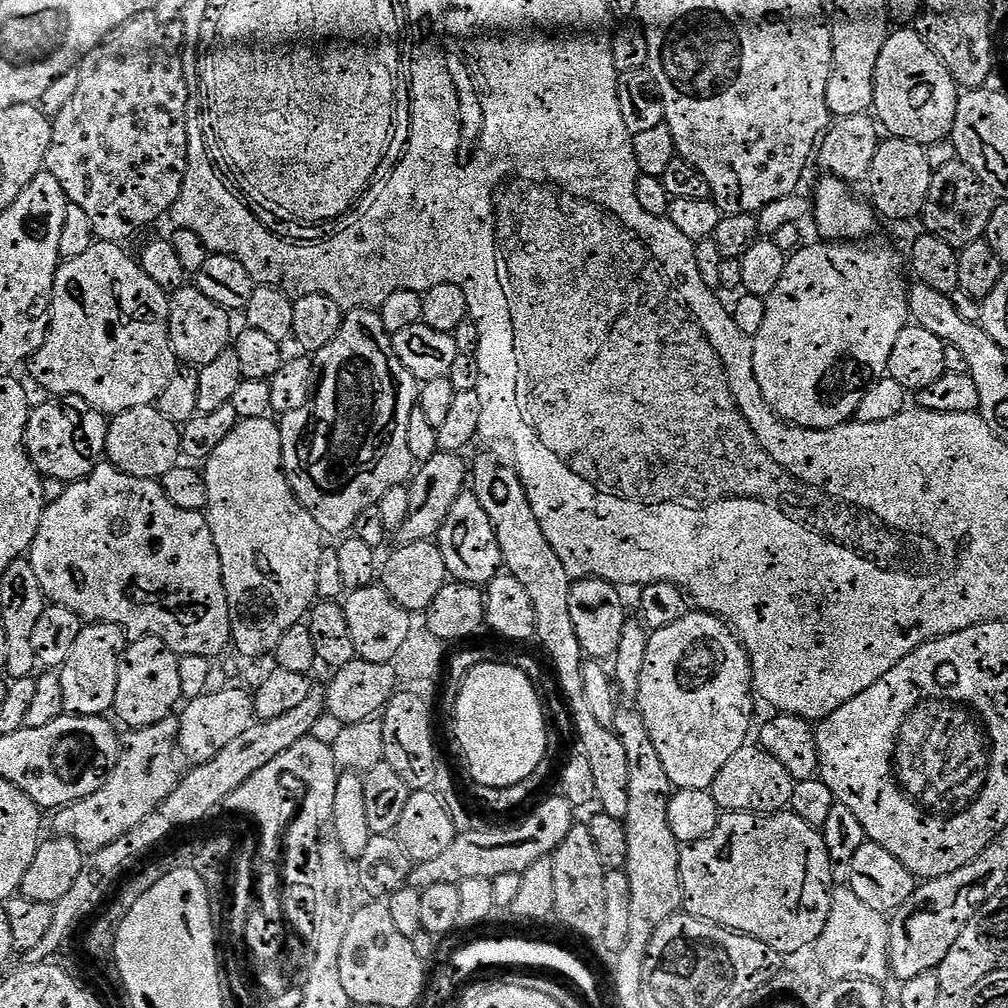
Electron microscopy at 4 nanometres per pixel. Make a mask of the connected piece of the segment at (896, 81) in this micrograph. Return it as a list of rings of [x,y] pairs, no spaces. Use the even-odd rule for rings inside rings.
[[[904,26],[901,32],[893,31],[878,54],[874,81],[875,119],[897,140],[913,140],[915,144],[931,146],[935,140],[949,135],[956,117],[958,85],[948,67],[936,57],[920,33]]]

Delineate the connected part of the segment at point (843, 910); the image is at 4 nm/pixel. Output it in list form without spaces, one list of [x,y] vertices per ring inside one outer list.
[[[838,886],[833,891],[833,904],[828,914],[819,936],[815,942],[818,954],[828,967],[826,973],[832,974],[839,982],[848,982],[852,978],[858,976],[860,978],[868,978],[870,980],[884,980],[890,976],[889,965],[889,949],[888,941],[890,939],[891,923],[886,922],[887,917],[872,907],[866,906],[864,902],[856,894],[854,894],[850,886]]]

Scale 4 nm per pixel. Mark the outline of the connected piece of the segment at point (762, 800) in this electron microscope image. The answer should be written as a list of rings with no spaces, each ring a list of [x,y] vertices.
[[[746,746],[742,750],[738,750],[738,754],[734,754],[734,758],[726,761],[716,776],[711,777],[710,791],[721,813],[775,814],[785,811],[791,805],[791,796],[794,794],[796,783],[797,781],[793,780],[792,775],[786,770],[786,766],[782,766],[782,762],[778,762],[778,758],[774,758],[759,746]]]

